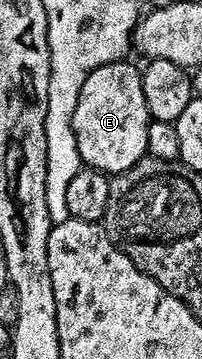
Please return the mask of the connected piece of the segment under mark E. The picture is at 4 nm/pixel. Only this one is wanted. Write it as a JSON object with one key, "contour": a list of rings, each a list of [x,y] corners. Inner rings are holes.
{"contour":[[[128,59],[111,61],[102,67],[92,69],[86,75],[86,83],[82,83],[82,91],[78,95],[78,107],[72,109],[74,137],[78,151],[85,166],[99,169],[105,175],[115,175],[134,167],[147,154],[146,131],[149,116],[146,107],[146,95],[142,95],[141,70],[135,69]]]}

